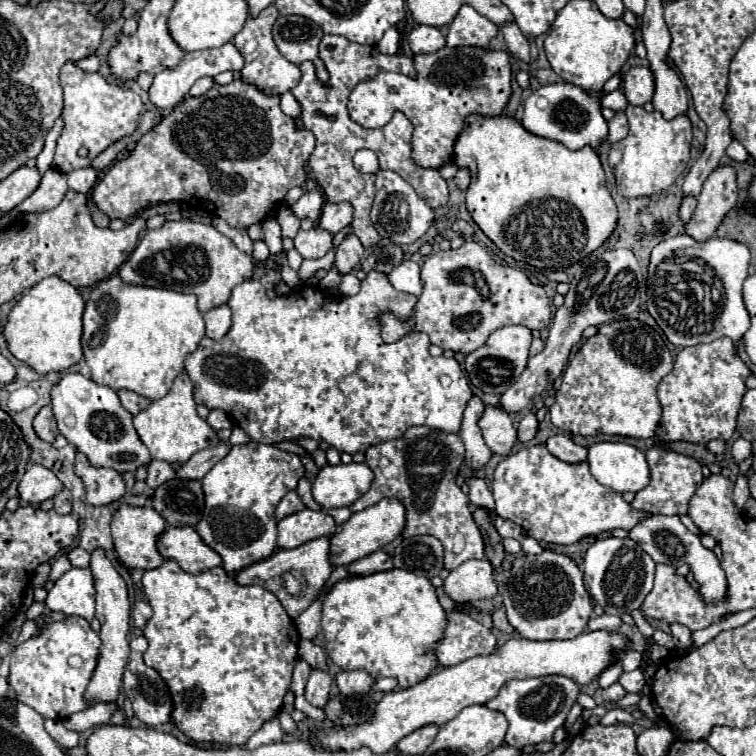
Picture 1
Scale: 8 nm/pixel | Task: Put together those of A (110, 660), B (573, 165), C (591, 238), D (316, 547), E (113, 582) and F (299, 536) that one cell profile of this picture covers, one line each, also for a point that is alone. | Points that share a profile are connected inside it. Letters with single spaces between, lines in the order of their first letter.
A E
B C
D
F

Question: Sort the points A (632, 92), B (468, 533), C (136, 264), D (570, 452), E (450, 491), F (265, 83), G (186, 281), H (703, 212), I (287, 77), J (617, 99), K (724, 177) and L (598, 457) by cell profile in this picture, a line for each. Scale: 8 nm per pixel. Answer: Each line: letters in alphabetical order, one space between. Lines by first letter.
A
B E
C G
D
F I
H K
J
L

